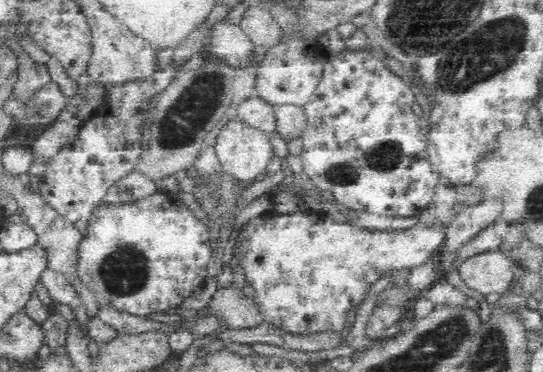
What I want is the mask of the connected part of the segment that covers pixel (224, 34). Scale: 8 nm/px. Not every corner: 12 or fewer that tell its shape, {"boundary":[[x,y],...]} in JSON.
{"boundary":[[218,21],[209,55],[248,67],[255,45],[238,23]]}

